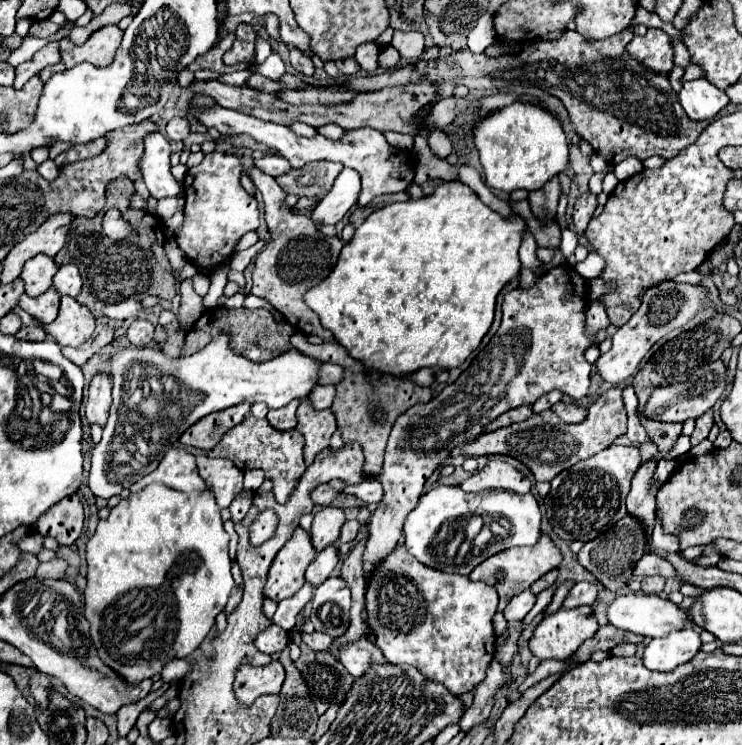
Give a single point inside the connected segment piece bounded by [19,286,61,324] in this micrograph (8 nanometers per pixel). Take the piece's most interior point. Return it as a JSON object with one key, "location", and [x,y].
{"location":[45,307]}

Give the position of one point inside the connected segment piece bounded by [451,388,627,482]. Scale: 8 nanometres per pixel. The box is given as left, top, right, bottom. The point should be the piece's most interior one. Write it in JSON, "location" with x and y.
{"location":[548,446]}

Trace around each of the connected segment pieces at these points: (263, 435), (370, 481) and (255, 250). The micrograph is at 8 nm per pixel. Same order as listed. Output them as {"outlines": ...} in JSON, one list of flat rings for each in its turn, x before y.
{"outlines":[[[247,416,239,426,231,428,221,442,209,452,209,456,217,458,229,458,235,462,239,470,249,470,249,468,261,468,265,472,265,478,273,480,273,492,277,502,285,502,295,488,297,480,305,472,305,458,303,458,303,434,299,430,287,430,279,432,275,430,265,418,257,420,255,416]],[[365,478,363,484,347,486,345,492,359,496,359,498,361,498,363,502,367,502,367,504,379,504,381,498,383,498,383,488,381,488,381,484,379,484,375,478]],[[260,239,256,244,250,248,236,253,230,262,230,269,243,272,249,263,265,246,265,241]]]}

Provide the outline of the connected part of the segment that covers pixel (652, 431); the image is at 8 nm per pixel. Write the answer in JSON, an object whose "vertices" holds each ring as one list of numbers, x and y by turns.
{"vertices":[[639,414,639,420,643,424,643,428,647,430,649,438,657,444,659,452,665,456,667,452,671,452,671,448,675,446,677,438,681,436,681,430,683,430,683,424,667,424,667,422,655,422,655,420,649,420,649,418,643,418,643,414]]}

